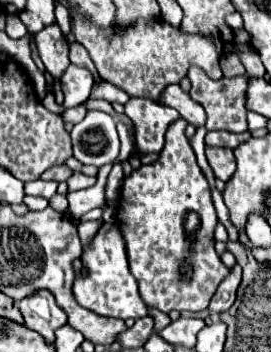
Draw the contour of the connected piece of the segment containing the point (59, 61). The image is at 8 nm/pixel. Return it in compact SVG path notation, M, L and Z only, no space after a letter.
M57 23L47 25L35 35L39 57L53 79L61 79L65 69L69 67L69 47Z

